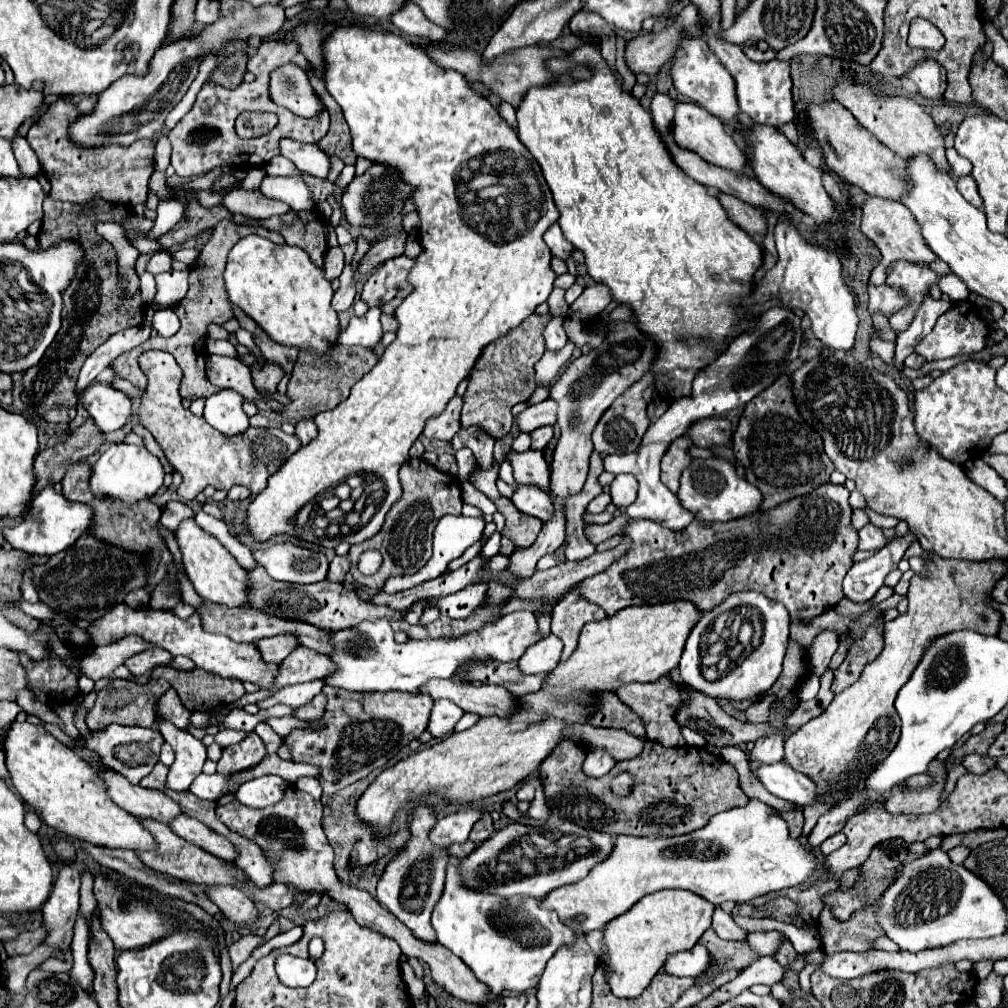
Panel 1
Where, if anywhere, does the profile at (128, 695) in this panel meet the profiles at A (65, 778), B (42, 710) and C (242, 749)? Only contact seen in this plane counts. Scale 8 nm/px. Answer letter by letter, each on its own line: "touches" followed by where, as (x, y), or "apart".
A: apart
B: apart
C: apart

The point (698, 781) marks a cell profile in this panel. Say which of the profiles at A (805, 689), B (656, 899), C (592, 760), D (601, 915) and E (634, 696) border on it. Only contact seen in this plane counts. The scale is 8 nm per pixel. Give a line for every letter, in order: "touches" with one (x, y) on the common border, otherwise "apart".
A: apart
B: apart
C: touches (590, 775)
D: touches (684, 833)
E: touches (662, 743)

